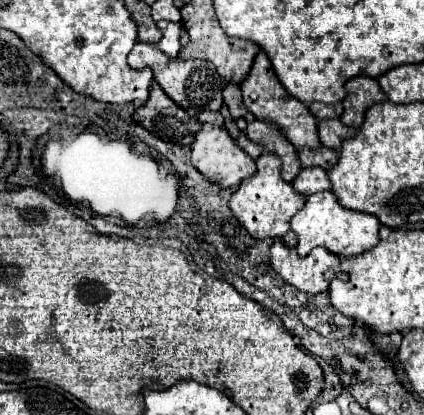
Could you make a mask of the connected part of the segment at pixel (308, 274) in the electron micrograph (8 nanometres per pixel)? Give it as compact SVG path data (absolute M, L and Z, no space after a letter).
M275 240L269 258L271 268L287 284L307 294L319 294L329 288L329 270L335 270L335 276L339 274L339 256L325 248L315 248L307 258L299 258L295 250L289 250L281 240Z

